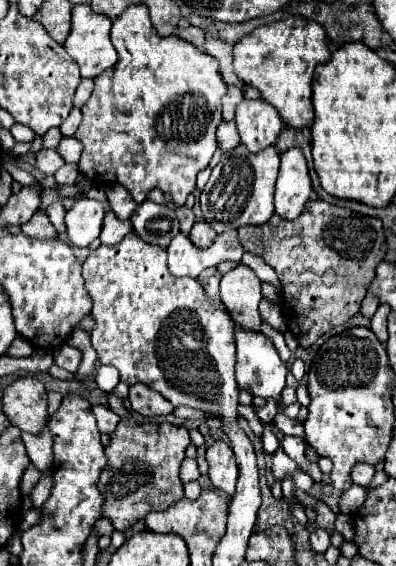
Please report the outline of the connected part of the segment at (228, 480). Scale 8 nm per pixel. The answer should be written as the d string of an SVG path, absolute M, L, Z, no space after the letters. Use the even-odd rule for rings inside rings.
M216 441L214 445L208 445L206 461L210 465L208 475L210 475L212 485L216 489L222 489L228 497L234 497L236 481L238 481L238 467L236 467L230 445L226 445L224 441Z

